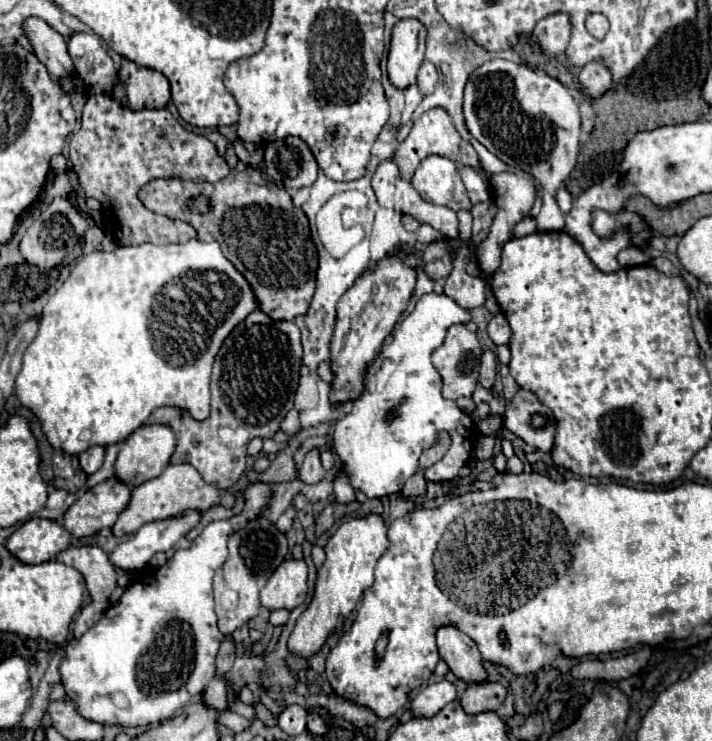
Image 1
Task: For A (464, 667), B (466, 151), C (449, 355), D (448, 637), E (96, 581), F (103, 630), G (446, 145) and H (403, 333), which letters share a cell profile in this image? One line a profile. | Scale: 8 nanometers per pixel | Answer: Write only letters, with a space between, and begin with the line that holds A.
A D
B G
C
E
F
H

